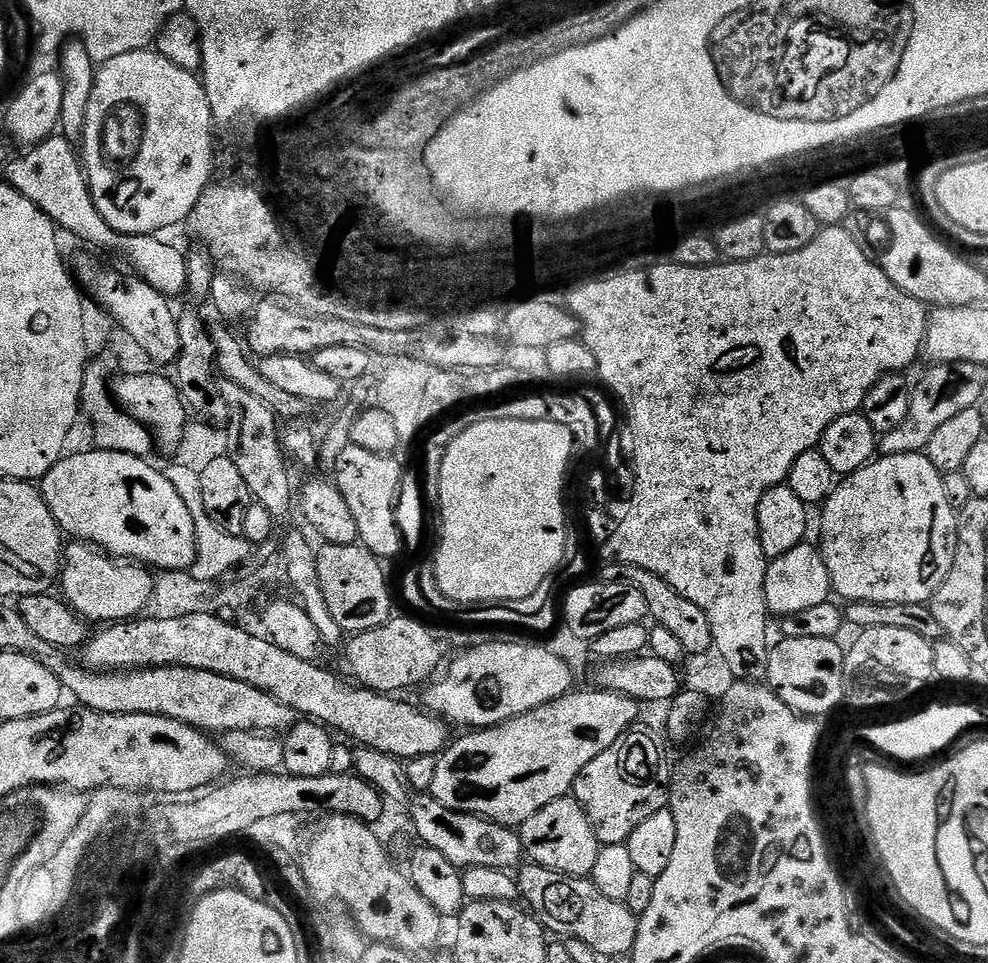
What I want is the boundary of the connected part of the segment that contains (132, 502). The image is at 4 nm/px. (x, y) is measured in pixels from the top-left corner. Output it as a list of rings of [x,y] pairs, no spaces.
[[[97,447],[93,452],[65,455],[44,475],[38,487],[61,533],[72,535],[73,541],[92,544],[121,562],[135,562],[152,570],[160,568],[161,573],[191,569],[196,557],[194,518],[190,518],[190,510],[186,510],[186,502],[182,502],[178,490],[166,482],[163,471],[148,463],[152,462],[143,456]]]

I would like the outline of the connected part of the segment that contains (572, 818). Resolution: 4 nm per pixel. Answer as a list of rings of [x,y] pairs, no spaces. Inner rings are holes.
[[[571,795],[550,802],[550,806],[542,806],[538,814],[526,818],[526,822],[519,825],[518,833],[523,855],[531,863],[567,876],[591,877],[602,845],[594,834],[590,818]]]

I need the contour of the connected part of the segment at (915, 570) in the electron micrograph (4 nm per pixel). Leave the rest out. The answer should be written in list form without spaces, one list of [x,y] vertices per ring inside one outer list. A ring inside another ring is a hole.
[[[903,452],[897,456],[880,456],[873,459],[862,470],[843,477],[837,483],[836,489],[829,494],[822,505],[824,513],[820,516],[820,540],[818,547],[820,556],[826,562],[826,570],[830,570],[830,582],[832,591],[841,601],[874,602],[875,604],[928,604],[932,595],[942,586],[942,582],[950,574],[954,566],[954,554],[956,553],[956,530],[958,527],[958,512],[951,508],[946,499],[946,491],[943,485],[943,475],[930,462],[927,455],[919,452]]]

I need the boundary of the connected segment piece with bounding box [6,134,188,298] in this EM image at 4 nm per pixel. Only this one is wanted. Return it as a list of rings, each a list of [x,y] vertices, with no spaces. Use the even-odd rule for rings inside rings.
[[[53,134],[36,147],[27,149],[21,160],[13,159],[7,165],[7,183],[18,190],[38,210],[42,210],[56,225],[61,233],[69,232],[77,236],[84,244],[92,248],[101,248],[104,252],[113,252],[116,256],[125,256],[132,263],[132,268],[137,272],[139,279],[149,288],[163,292],[169,298],[175,298],[188,286],[186,266],[188,257],[179,252],[172,244],[160,240],[159,235],[134,234],[127,236],[114,231],[98,214],[98,206],[94,206],[92,193],[88,191],[88,178],[84,174],[81,157],[74,149],[73,143],[61,134]]]

